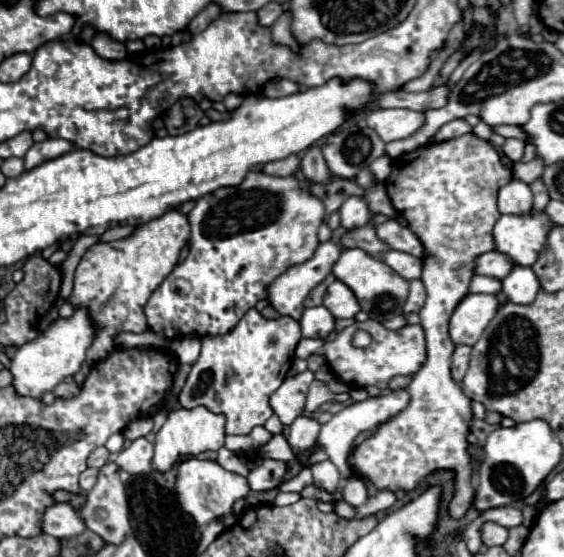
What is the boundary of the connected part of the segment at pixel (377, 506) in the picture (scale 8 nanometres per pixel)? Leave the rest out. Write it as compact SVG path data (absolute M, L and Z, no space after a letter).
M379 490L377 496L369 498L365 504L361 504L361 506L357 508L355 518L367 518L367 516L373 516L373 514L377 514L377 512L381 512L381 510L391 508L393 504L395 504L395 494L393 494L391 490Z

